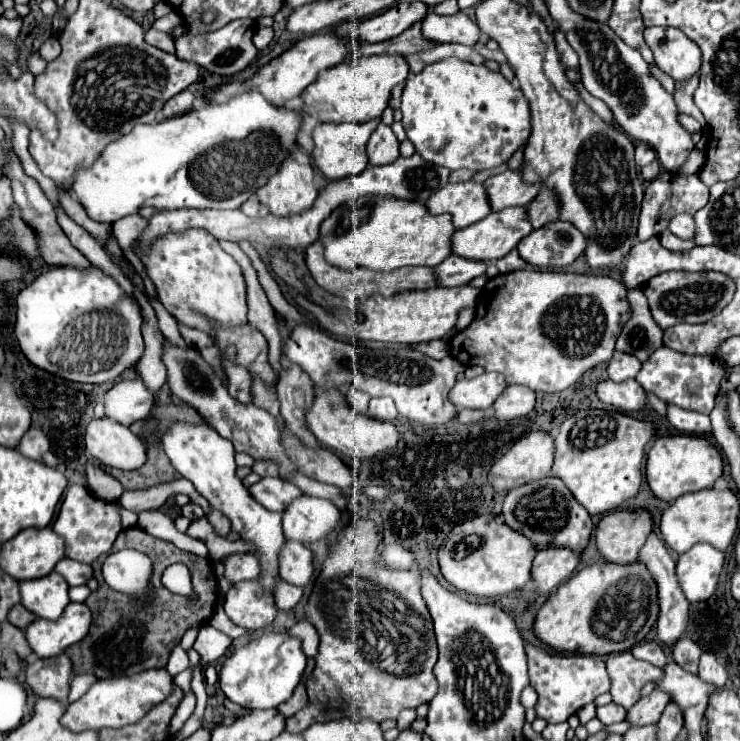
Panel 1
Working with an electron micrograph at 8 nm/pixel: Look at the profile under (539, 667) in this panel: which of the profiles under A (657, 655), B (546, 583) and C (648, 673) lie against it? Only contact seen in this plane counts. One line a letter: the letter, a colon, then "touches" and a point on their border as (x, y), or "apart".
A: apart
B: apart
C: touches (607, 673)

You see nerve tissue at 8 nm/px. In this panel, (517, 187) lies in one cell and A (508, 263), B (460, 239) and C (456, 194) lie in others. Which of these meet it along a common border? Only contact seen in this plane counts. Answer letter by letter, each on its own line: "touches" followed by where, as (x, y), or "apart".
A: apart
B: touches (508, 207)
C: touches (487, 197)

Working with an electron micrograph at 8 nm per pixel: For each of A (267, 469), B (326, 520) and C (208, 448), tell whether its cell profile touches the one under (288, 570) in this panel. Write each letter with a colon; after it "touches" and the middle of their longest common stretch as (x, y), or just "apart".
A: apart
B: touches (296, 541)
C: touches (278, 557)

